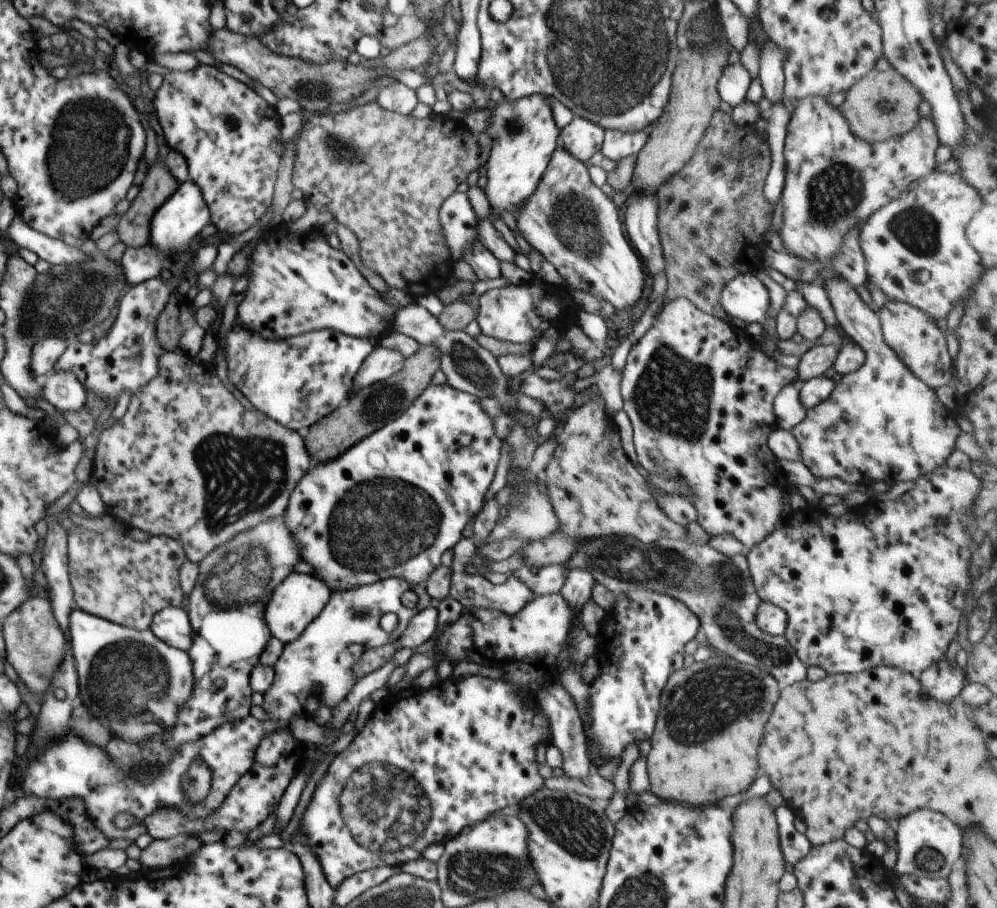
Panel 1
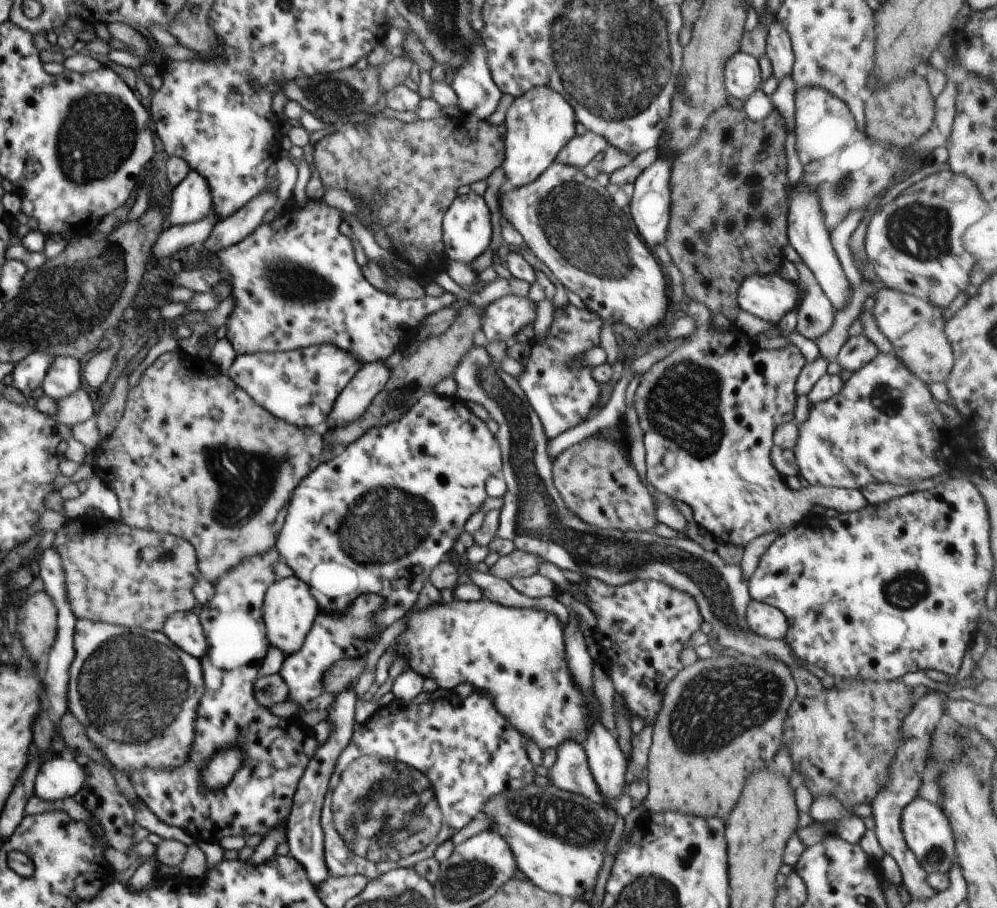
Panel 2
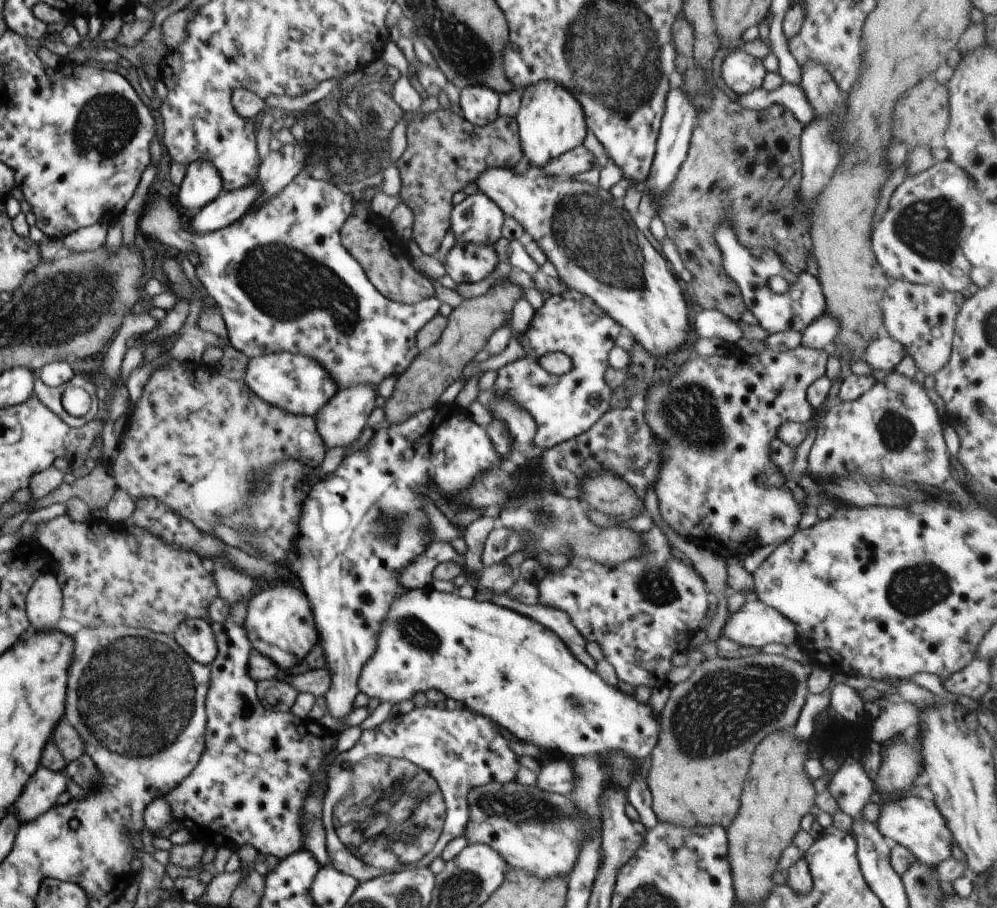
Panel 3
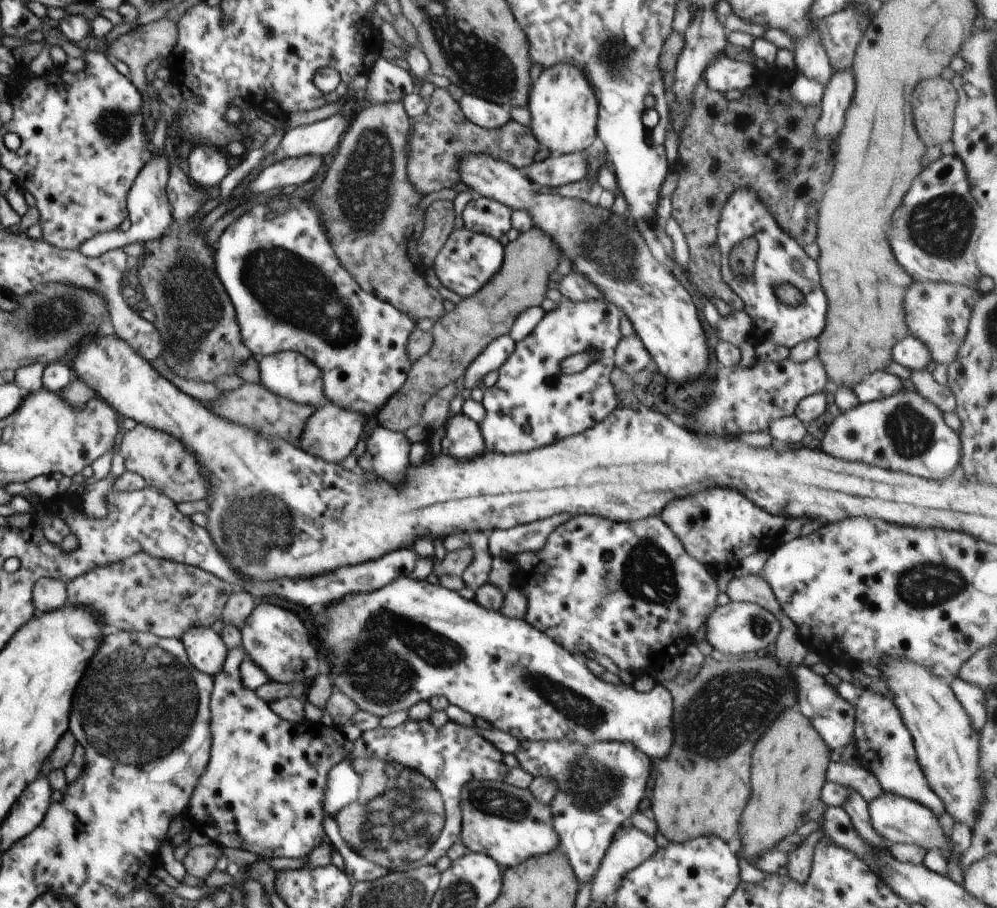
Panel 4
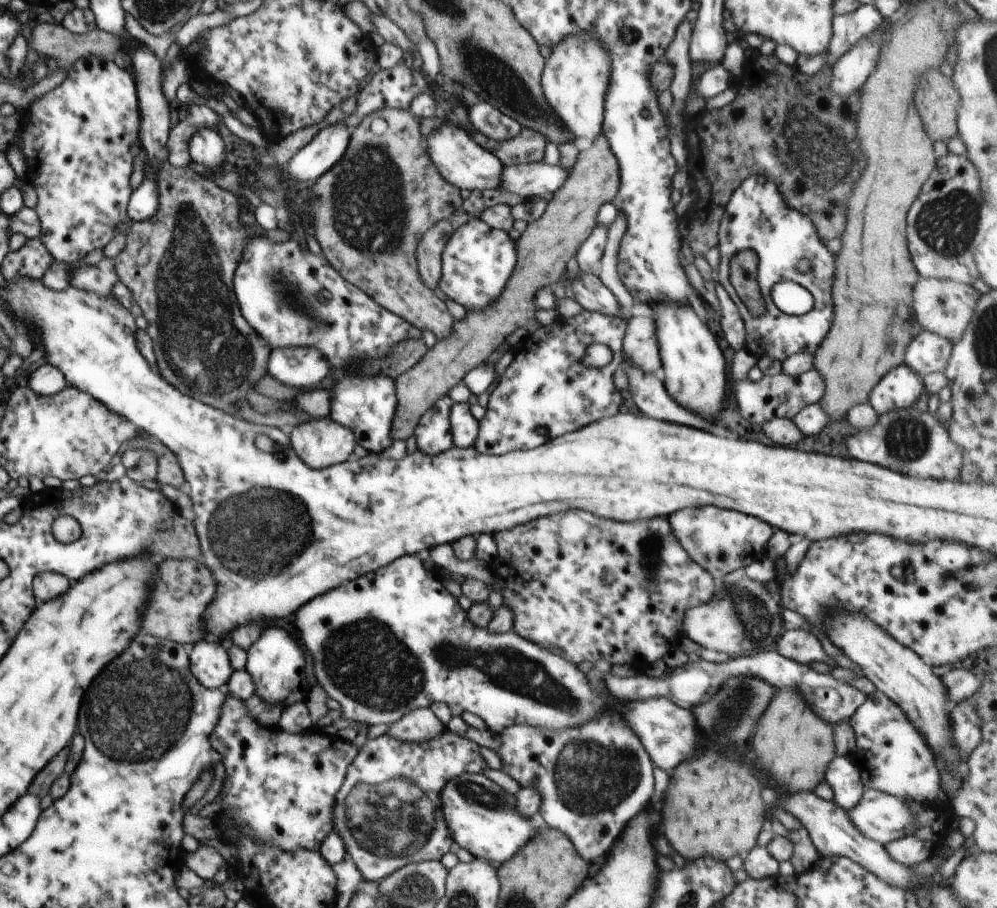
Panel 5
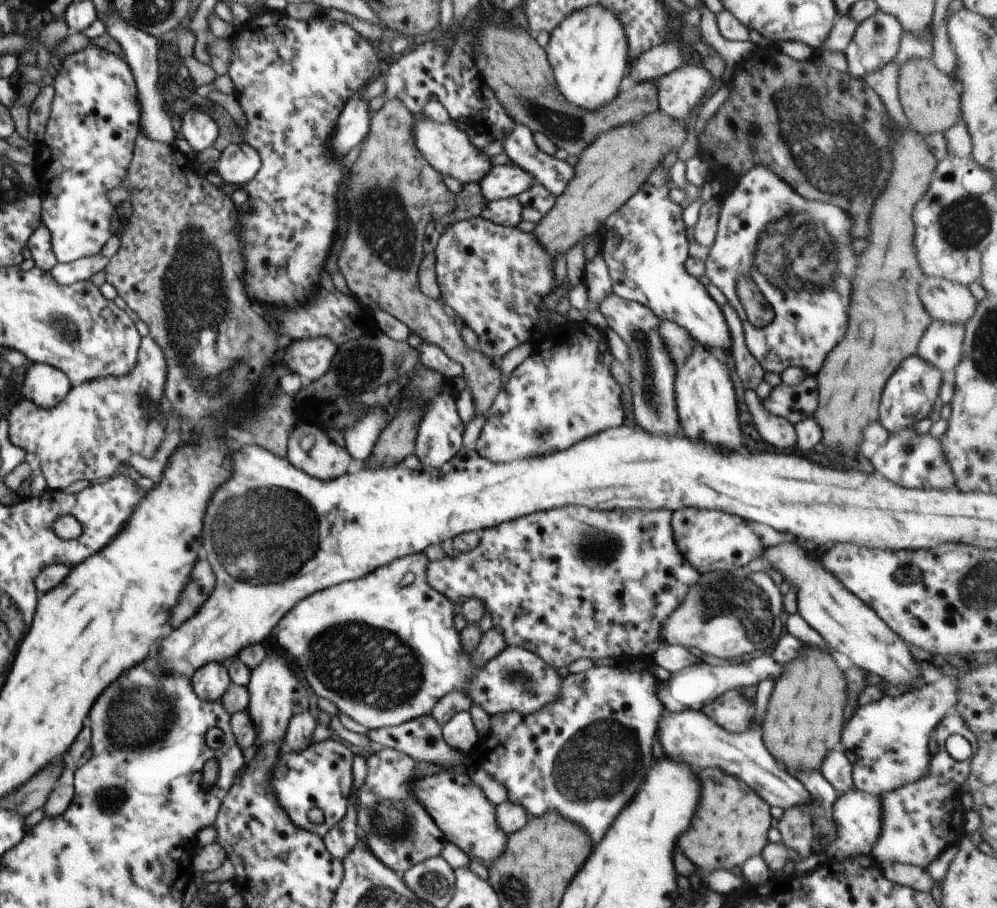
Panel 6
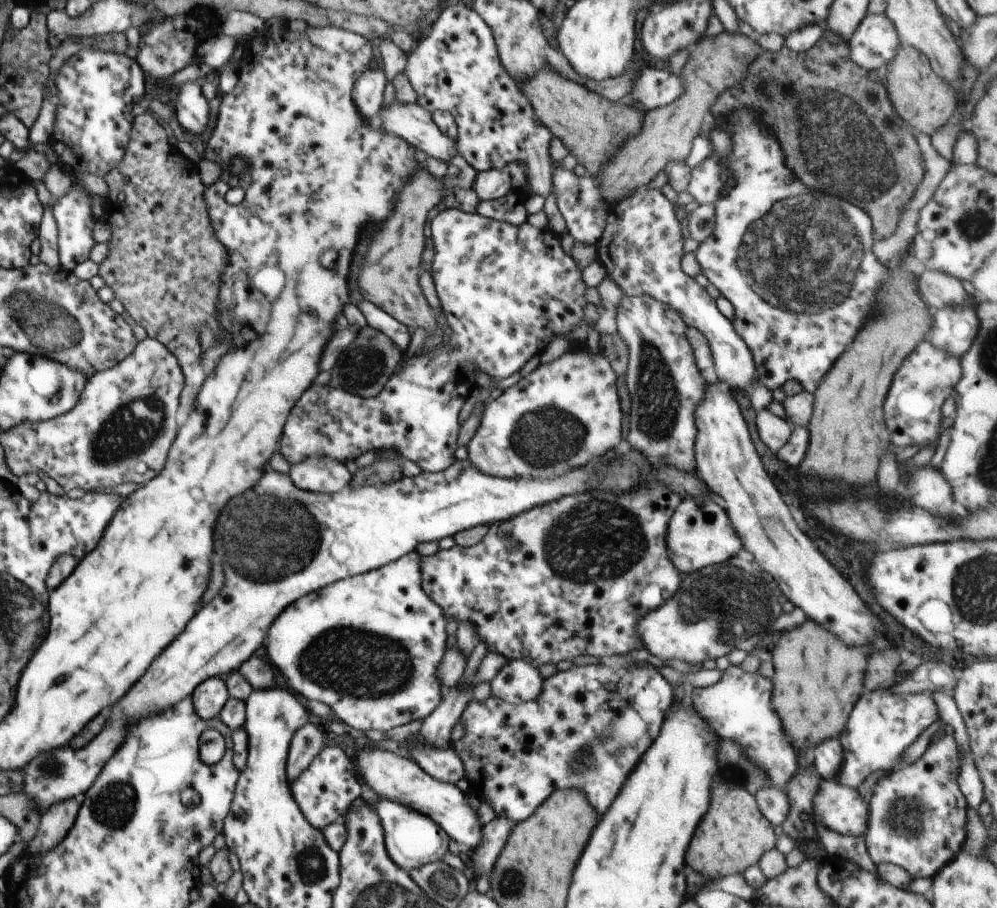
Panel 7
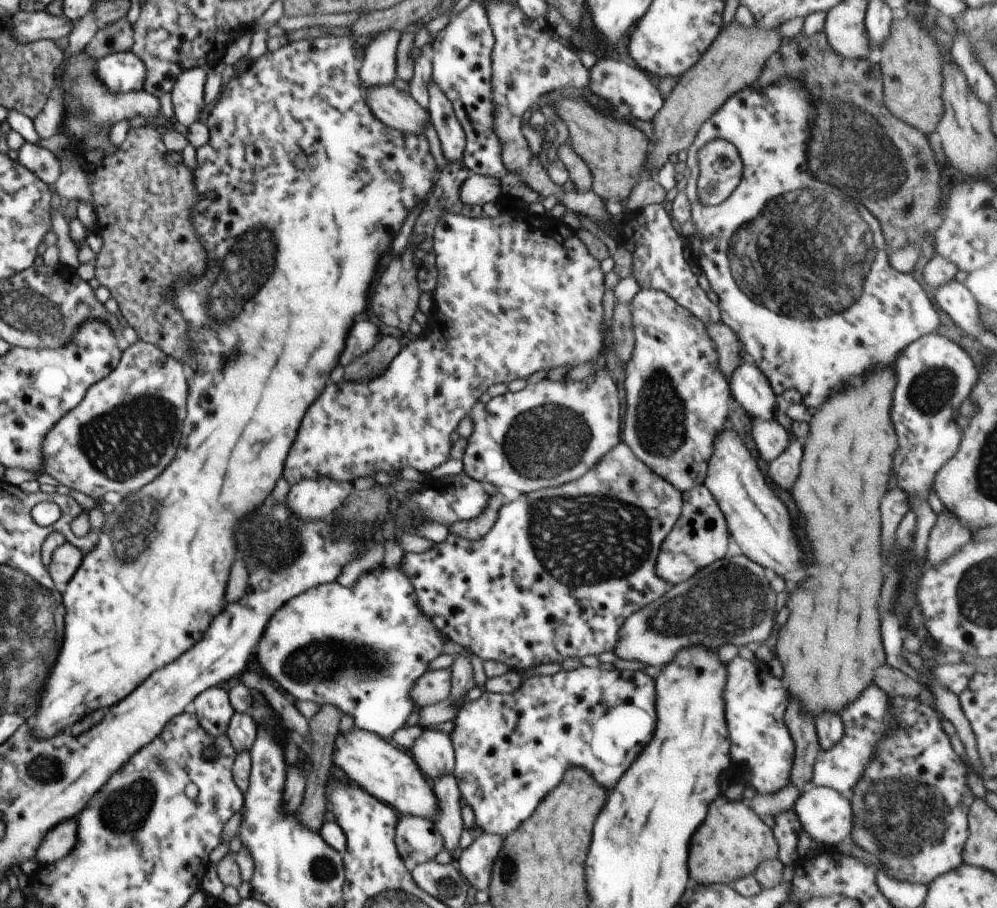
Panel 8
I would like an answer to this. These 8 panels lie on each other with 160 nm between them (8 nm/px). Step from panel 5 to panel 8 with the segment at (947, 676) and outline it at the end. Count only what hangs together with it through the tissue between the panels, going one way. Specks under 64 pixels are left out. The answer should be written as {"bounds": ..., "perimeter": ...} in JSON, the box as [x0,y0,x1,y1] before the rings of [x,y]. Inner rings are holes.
{"bounds":[813,684,897,794],"perimeter":[[[872,684],[846,710],[842,710],[844,736],[836,745],[825,751],[822,750],[817,756],[813,766],[814,785],[830,787],[842,794],[853,790],[853,786],[860,780],[882,737],[885,737],[885,734],[897,725],[888,714],[889,698],[890,696],[884,690]]]}

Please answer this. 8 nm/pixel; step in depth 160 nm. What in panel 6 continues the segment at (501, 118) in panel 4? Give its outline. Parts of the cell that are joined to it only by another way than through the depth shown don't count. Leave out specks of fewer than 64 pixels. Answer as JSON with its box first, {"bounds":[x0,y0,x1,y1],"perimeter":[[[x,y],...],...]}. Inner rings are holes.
{"bounds":[502,124,574,198],"perimeter":[[[516,124],[516,128],[506,134],[502,148],[514,165],[530,172],[555,198],[562,195],[574,176],[572,166],[566,161],[541,152],[526,126]]]}

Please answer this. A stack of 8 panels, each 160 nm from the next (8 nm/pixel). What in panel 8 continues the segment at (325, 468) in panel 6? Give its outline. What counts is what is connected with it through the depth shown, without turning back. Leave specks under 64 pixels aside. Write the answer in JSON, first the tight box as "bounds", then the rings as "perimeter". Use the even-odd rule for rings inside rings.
{"bounds":[285,479,356,521],"perimeter":[[[302,479],[289,487],[285,508],[302,521],[322,521],[338,508],[345,500],[356,494],[352,483],[339,483],[323,479]]]}

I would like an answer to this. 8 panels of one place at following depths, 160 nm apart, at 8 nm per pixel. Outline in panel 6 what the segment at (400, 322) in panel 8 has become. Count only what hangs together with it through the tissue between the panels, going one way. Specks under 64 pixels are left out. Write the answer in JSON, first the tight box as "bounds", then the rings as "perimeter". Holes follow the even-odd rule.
{"bounds":[338,98,503,416],"perimeter":[[[398,98],[387,100],[378,112],[374,112],[370,116],[370,129],[364,140],[362,151],[350,166],[350,190],[342,192],[338,196],[342,226],[346,222],[344,250],[340,254],[338,266],[340,266],[340,272],[344,275],[350,292],[370,313],[384,310],[390,316],[394,316],[406,324],[411,332],[422,338],[423,342],[438,346],[448,358],[461,365],[461,376],[472,392],[472,399],[476,406],[475,414],[482,416],[490,410],[494,398],[503,386],[501,367],[493,366],[496,360],[500,359],[488,358],[480,350],[468,348],[461,332],[456,327],[456,320],[444,312],[443,306],[438,300],[432,300],[419,288],[418,272],[420,262],[425,254],[423,250],[423,243],[426,241],[425,229],[431,221],[438,221],[446,214],[454,212],[456,196],[444,183],[442,174],[436,172],[418,151],[414,143],[414,134],[412,134],[415,118],[416,116],[412,115]]]}

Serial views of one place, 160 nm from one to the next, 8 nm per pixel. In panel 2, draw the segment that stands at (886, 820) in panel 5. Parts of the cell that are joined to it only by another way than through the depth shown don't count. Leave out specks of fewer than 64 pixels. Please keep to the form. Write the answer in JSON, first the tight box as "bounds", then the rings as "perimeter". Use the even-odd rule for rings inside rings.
{"bounds":[901,797,956,874],"perimeter":[[[921,797],[912,800],[902,812],[901,830],[906,845],[924,872],[949,874],[956,862],[956,846],[952,826],[940,805],[934,805]]]}

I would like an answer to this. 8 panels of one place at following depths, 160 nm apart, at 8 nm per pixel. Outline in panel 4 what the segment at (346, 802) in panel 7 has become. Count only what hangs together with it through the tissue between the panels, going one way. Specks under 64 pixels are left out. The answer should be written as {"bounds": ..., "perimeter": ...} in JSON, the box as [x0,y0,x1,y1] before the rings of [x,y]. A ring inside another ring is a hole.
{"bounds":[185,647,355,859],"perimeter":[[[242,647],[232,650],[228,649],[228,656],[226,657],[221,672],[215,674],[213,678],[213,691],[209,704],[211,710],[210,760],[203,775],[198,779],[198,784],[192,793],[190,804],[185,815],[190,817],[190,822],[192,822],[194,830],[206,834],[206,836],[216,845],[241,848],[242,850],[248,850],[248,852],[254,852],[257,856],[263,856],[265,859],[308,857],[317,846],[320,846],[324,842],[323,839],[328,837],[325,833],[325,827],[323,826],[325,814],[324,809],[322,809],[322,801],[326,794],[329,774],[332,772],[330,769],[334,764],[338,764],[338,762],[347,759],[349,754],[353,751],[355,744],[335,725],[327,727],[321,723],[321,721],[311,722],[306,718],[302,719],[300,722],[293,723],[280,718],[270,708],[267,702],[262,701],[255,695],[255,691],[247,689],[242,684],[239,668],[244,658],[246,658],[246,652],[244,652]]]}

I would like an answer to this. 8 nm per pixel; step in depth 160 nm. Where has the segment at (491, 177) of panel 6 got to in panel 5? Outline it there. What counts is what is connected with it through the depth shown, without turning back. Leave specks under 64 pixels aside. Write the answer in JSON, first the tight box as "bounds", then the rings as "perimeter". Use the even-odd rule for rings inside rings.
{"bounds":[499,161,569,199],"perimeter":[[[540,161],[537,163],[520,163],[517,165],[503,165],[502,174],[500,175],[499,189],[521,196],[523,199],[551,197],[553,192],[556,192],[568,178],[569,171],[564,170],[560,166],[564,165],[561,162],[558,165],[549,165]]]}

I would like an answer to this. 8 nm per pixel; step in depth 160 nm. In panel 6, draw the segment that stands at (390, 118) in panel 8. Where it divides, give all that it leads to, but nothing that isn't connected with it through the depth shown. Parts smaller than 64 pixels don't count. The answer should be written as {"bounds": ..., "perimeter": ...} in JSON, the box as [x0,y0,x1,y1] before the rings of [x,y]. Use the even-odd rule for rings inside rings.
{"bounds":[412,115,492,186],"perimeter":[[[422,115],[416,116],[414,126],[412,126],[412,134],[414,134],[414,143],[418,151],[428,164],[443,177],[454,178],[462,186],[466,186],[470,182],[479,183],[492,170],[490,156],[476,150],[476,146],[470,142],[469,135],[457,128],[452,121],[440,123]]]}

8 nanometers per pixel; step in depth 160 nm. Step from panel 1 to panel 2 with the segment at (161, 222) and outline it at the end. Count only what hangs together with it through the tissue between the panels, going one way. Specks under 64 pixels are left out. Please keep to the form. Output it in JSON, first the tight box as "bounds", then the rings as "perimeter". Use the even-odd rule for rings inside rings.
{"bounds":[167,171,212,226],"perimeter":[[[191,171],[173,188],[167,221],[171,226],[194,224],[202,218],[209,217],[212,211],[210,186],[206,184],[206,178]]]}

